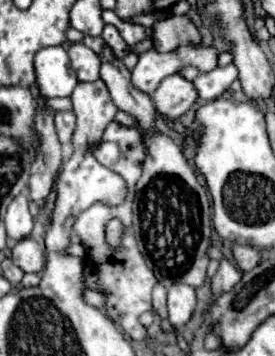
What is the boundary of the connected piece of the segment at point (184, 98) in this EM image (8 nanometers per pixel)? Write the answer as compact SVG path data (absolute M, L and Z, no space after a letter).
M178 73L168 75L152 95L156 113L160 117L174 121L174 127L176 127L178 119L194 105L196 99L198 99L198 93L196 93L194 85L190 81L186 81L184 77L180 77Z

